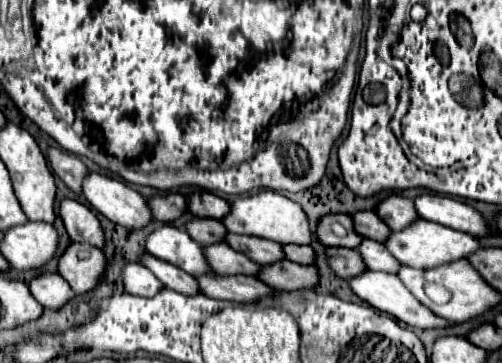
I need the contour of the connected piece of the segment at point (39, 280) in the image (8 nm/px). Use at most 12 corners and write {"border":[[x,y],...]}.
{"border":[[39,272],[29,292],[45,308],[75,296],[59,274]]}

